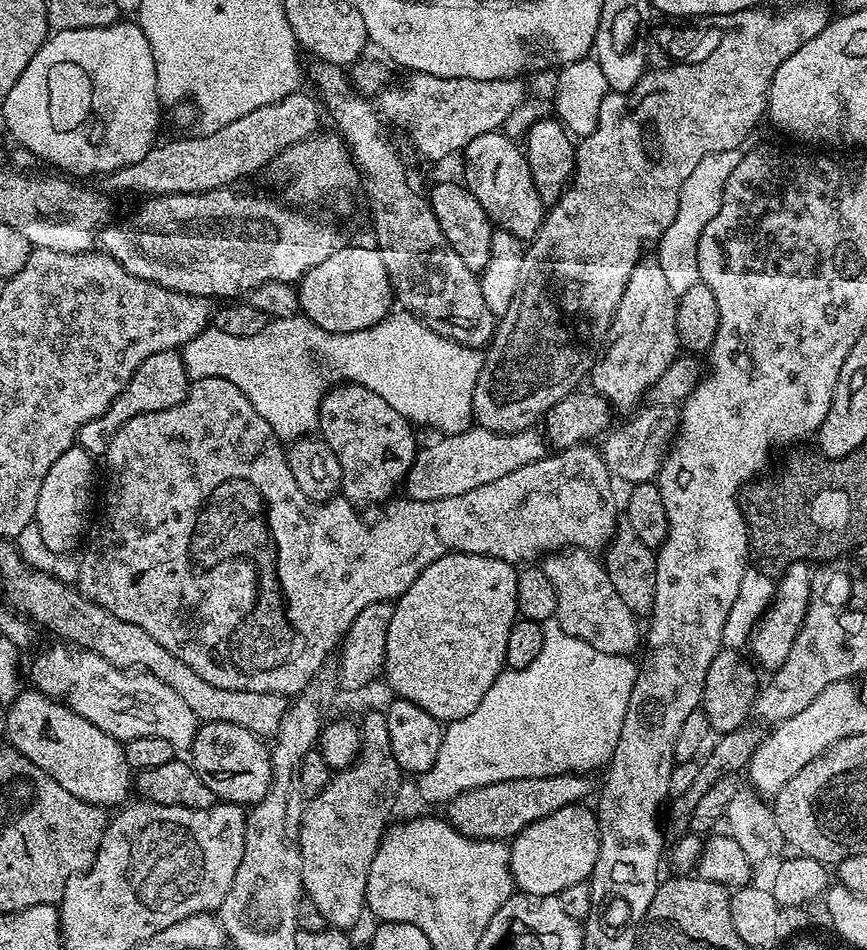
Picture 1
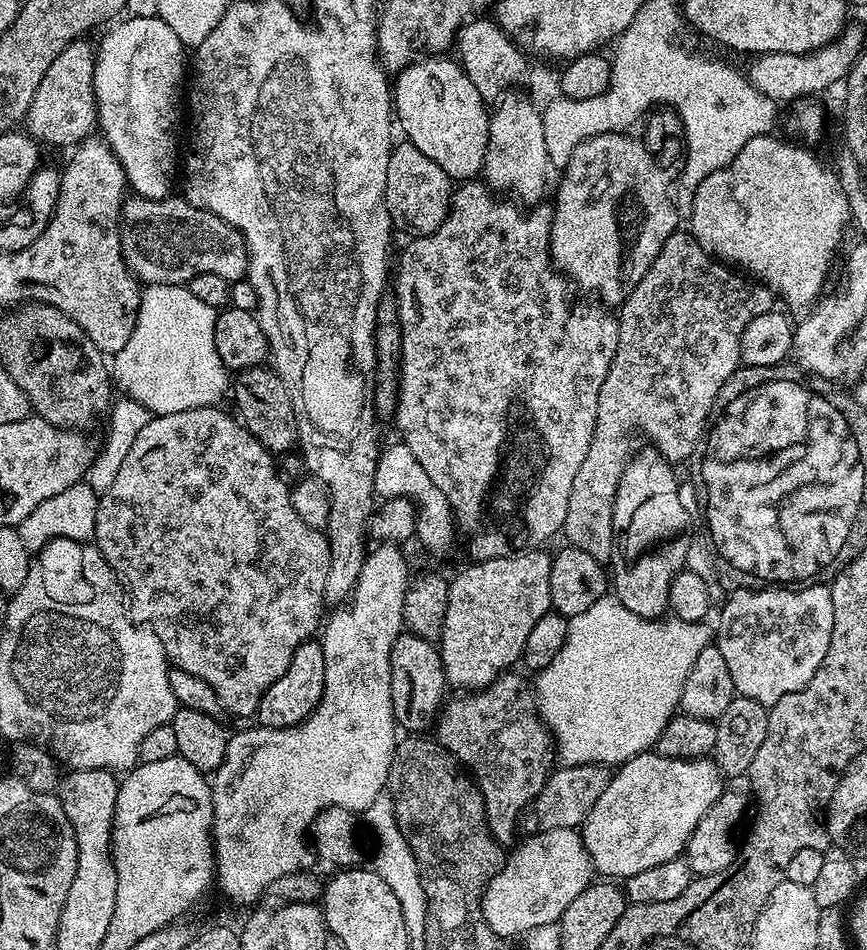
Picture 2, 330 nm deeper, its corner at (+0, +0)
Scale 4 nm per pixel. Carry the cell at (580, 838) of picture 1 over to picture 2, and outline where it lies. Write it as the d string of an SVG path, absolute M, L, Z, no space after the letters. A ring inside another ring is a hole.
M655 750L639 752L634 758L630 758L626 763L619 765L612 772L612 781L606 786L606 790L602 790L602 798L598 798L598 802L594 802L594 810L590 810L590 814L582 825L582 835L584 845L592 859L593 869L597 873L600 872L604 878L627 878L638 874L642 870L647 870L650 866L658 866L658 862L670 862L677 859L687 849L688 840L692 837L692 832L698 826L698 822L702 822L702 818L706 814L706 810L710 810L710 806L714 806L714 802L718 802L718 798L725 795L726 788L725 777L722 775L719 766L711 759L702 760L679 760L678 758L666 758L659 756Z

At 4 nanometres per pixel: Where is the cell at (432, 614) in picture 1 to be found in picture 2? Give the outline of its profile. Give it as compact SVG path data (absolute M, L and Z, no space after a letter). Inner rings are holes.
M525 550L516 553L515 556L503 556L502 558L494 558L493 560L481 560L479 562L469 563L469 568L464 568L456 577L451 577L448 585L448 601L446 602L446 622L442 626L442 634L438 641L440 657L442 658L442 666L444 667L444 678L449 685L452 684L456 690L479 690L493 684L496 677L501 675L505 670L511 669L512 664L519 665L521 663L524 647L526 646L526 637L530 634L530 629L538 623L538 618L542 618L542 614L550 611L552 599L550 598L550 570L552 566L552 556L544 553L544 550Z

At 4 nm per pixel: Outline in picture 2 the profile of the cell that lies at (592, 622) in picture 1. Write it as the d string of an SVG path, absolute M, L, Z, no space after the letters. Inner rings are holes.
M385 447L383 452L388 455L388 460L380 460L384 468L376 466L378 473L378 478L374 478L374 482L378 482L376 496L380 498L404 496L407 500L413 501L416 506L415 539L421 540L434 555L442 555L455 542L456 536L458 537L456 518L452 514L448 500L436 489L434 482L430 482L430 474L426 474L426 470L422 470L417 465L411 450L391 452L388 447Z

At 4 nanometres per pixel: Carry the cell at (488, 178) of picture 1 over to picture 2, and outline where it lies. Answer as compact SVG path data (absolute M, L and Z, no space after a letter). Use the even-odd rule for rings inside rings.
M421 58L395 77L394 116L399 131L408 135L407 143L418 146L430 162L438 162L453 181L468 182L479 177L484 167L490 112L463 67L455 59L444 59L448 58Z

